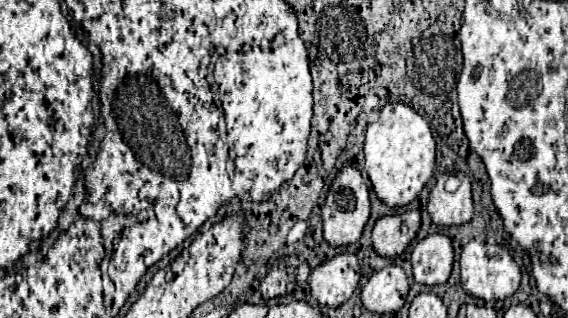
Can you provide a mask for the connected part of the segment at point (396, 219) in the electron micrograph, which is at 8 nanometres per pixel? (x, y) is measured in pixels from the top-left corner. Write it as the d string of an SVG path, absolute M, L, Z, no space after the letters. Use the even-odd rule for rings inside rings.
M406 210L376 220L372 230L372 244L376 254L394 258L406 250L420 228L420 210Z

